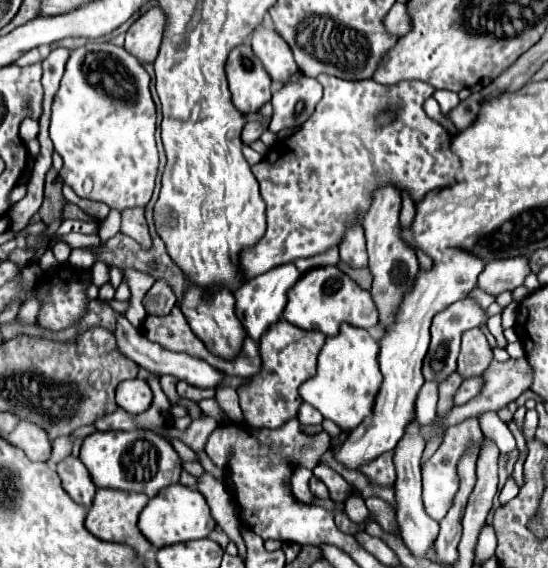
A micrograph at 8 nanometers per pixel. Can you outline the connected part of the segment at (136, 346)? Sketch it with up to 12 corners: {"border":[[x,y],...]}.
{"border":[[124,315],[114,331],[124,357],[150,373],[216,387],[222,371],[148,341]]}

